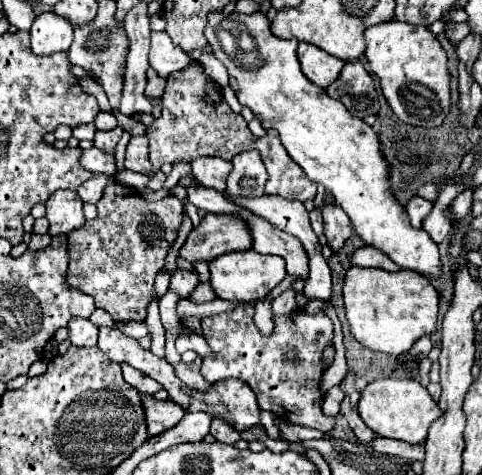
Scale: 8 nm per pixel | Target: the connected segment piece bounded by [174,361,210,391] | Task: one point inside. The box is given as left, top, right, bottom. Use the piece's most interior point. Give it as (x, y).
(188, 373)

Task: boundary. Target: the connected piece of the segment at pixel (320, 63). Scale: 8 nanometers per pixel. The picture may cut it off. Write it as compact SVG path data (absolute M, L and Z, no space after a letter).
M300 43L298 45L298 61L302 67L302 73L318 87L326 89L340 73L344 67L344 61L338 57L332 57L330 53L318 49L316 45L310 43Z

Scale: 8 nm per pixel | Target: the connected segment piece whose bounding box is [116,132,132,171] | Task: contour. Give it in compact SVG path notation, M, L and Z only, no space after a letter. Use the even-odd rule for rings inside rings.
M124 132L116 146L116 169L118 169L118 171L124 171L124 157L126 146L131 137L132 136L130 133Z

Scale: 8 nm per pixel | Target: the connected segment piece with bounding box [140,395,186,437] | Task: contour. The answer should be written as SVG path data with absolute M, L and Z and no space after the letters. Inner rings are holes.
M140 395L140 399L142 399L144 413L146 413L148 435L152 437L160 435L168 427L174 427L174 423L178 423L178 419L186 415L186 411L182 407L176 407L176 403L172 403L170 399L158 401L152 395Z

